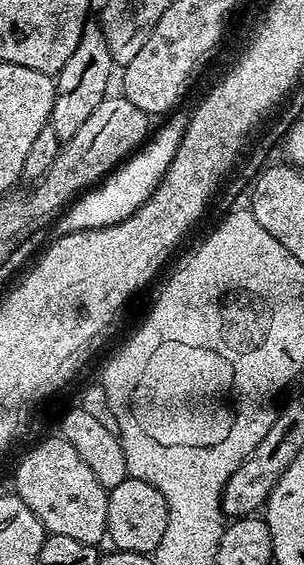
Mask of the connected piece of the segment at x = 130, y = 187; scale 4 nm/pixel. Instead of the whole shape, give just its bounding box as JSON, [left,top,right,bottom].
[49,108,191,239]

